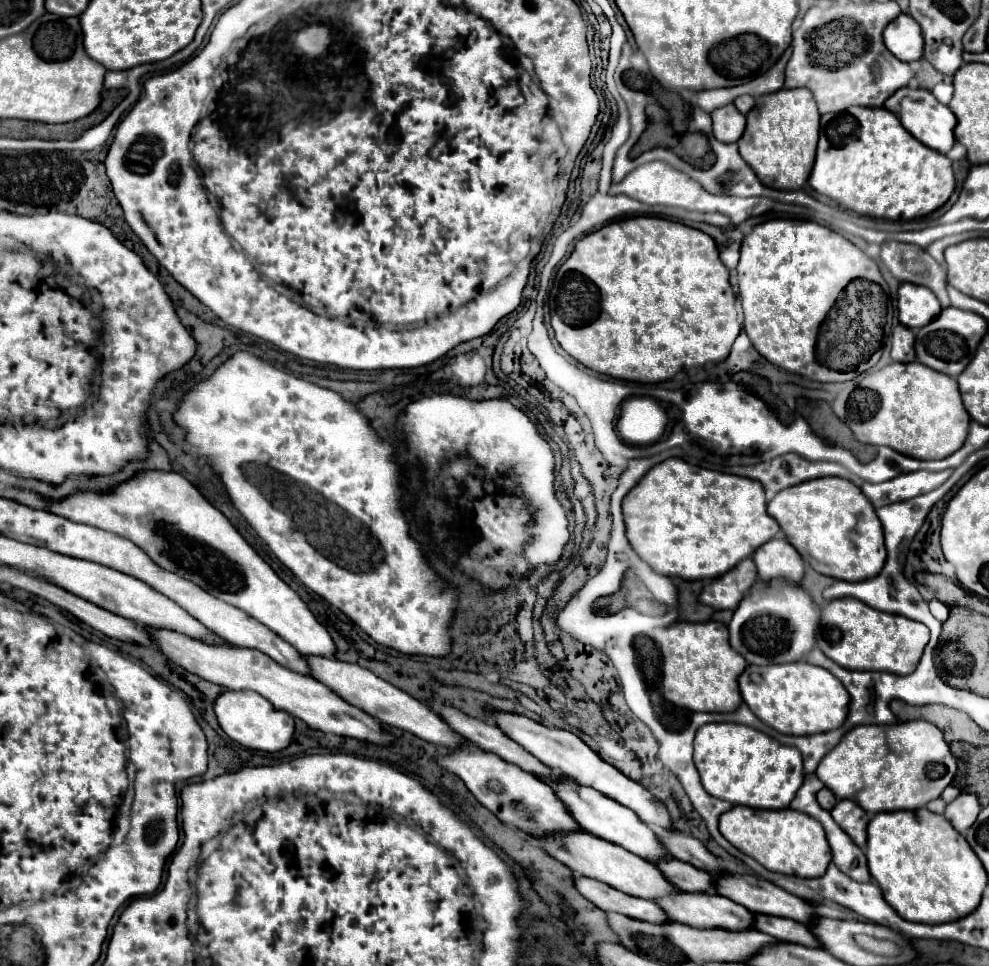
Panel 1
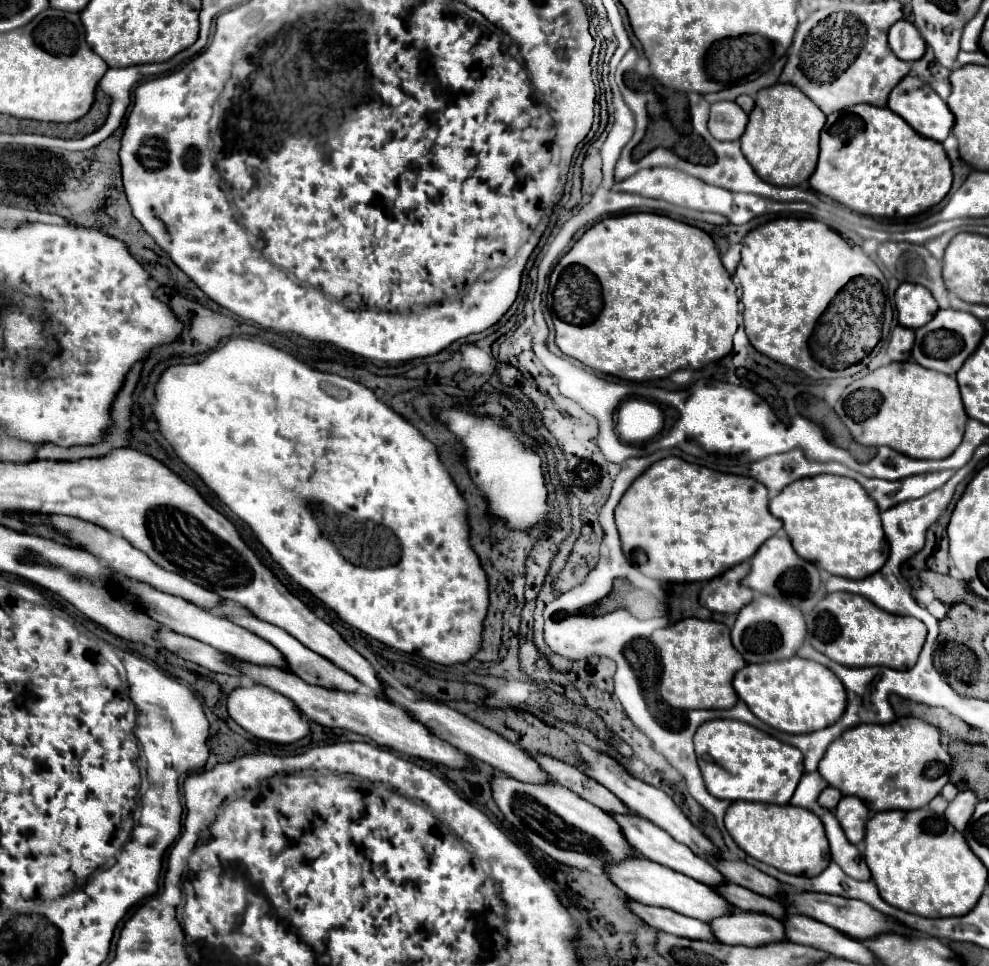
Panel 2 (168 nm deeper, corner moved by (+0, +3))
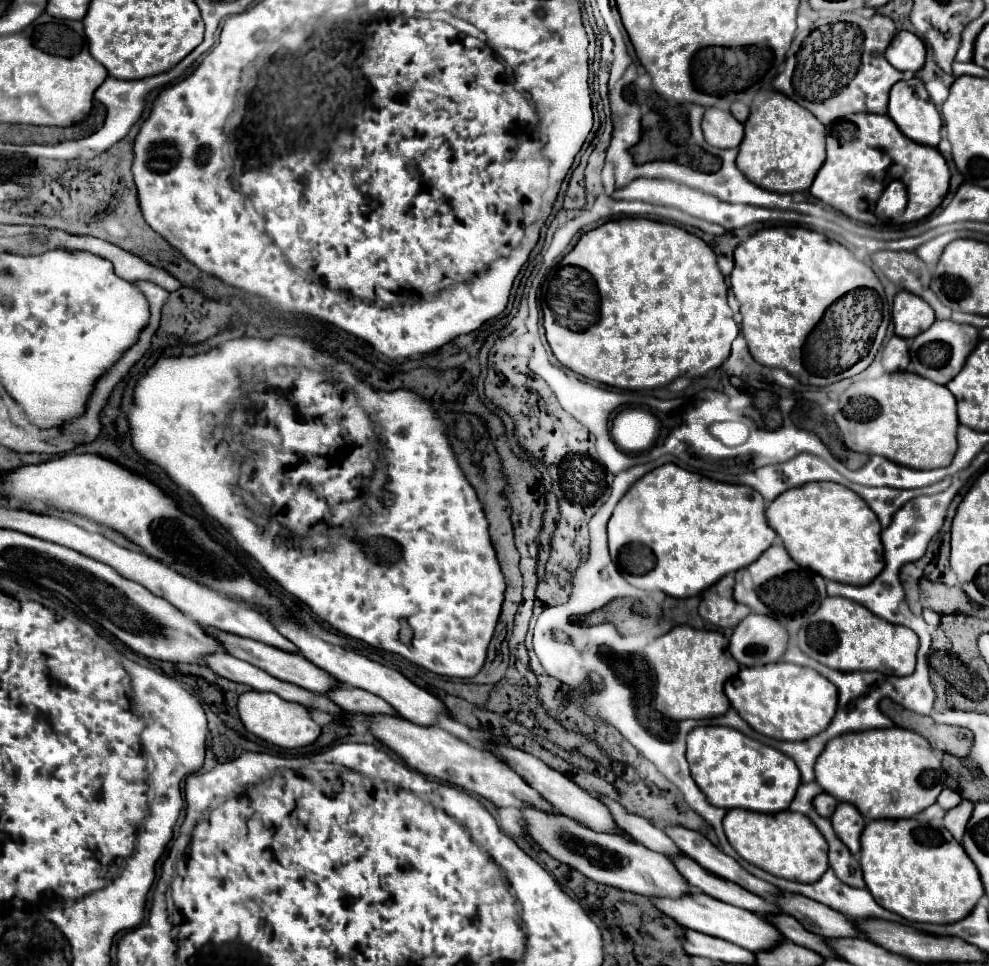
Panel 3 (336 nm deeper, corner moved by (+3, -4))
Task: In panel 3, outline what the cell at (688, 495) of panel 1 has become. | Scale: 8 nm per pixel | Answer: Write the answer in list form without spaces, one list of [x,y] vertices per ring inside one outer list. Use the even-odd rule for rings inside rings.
[[[665,464],[665,466],[659,466],[659,468],[651,470],[651,472],[645,474],[643,478],[639,478],[639,480],[629,488],[629,492],[619,500],[619,504],[615,506],[613,516],[611,516],[609,524],[607,524],[609,550],[611,550],[611,548],[623,548],[625,544],[631,544],[631,542],[639,542],[639,544],[645,544],[645,546],[653,548],[653,554],[655,554],[655,568],[653,568],[653,572],[649,572],[649,576],[639,576],[637,582],[631,580],[633,586],[637,586],[637,588],[641,588],[641,590],[647,590],[646,597],[650,597],[650,594],[651,597],[653,597],[660,592],[678,599],[699,596],[705,588],[713,586],[713,584],[715,584],[717,580],[721,580],[723,576],[735,572],[735,570],[739,570],[739,568],[745,568],[745,566],[753,564],[753,562],[775,542],[777,534],[773,532],[773,528],[767,524],[767,518],[765,518],[767,517],[767,506],[769,506],[769,504],[765,503],[765,500],[761,498],[761,494],[759,494],[759,492],[753,492],[749,486],[733,486],[733,484],[727,484],[727,482],[715,482],[715,480],[711,480],[711,478],[705,478],[705,476],[697,474],[697,472],[689,472],[689,470],[685,470],[685,468],[677,466],[677,464]]]

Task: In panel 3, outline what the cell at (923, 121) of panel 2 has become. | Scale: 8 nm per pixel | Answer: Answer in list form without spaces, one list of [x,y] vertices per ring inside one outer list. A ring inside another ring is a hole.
[[[919,78],[899,80],[891,88],[889,116],[911,140],[937,146],[941,140],[941,116]]]

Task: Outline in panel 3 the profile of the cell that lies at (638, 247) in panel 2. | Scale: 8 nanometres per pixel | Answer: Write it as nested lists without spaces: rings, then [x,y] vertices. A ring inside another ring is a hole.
[[[609,220],[599,228],[583,232],[575,248],[565,256],[565,264],[589,268],[601,288],[601,320],[585,332],[569,332],[553,324],[553,312],[543,308],[543,326],[555,358],[569,370],[621,390],[653,390],[671,384],[679,376],[699,378],[719,368],[739,334],[733,312],[727,304],[725,278],[717,268],[713,250],[697,236],[663,222],[619,222]]]

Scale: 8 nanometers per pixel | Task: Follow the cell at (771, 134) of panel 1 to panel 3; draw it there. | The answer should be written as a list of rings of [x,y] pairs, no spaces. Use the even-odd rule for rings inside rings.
[[[759,90],[751,102],[751,116],[745,122],[745,138],[739,146],[737,168],[745,174],[749,182],[759,188],[771,192],[803,192],[811,188],[817,170],[823,166],[826,159],[826,127],[805,108],[789,100],[785,94],[775,90]]]

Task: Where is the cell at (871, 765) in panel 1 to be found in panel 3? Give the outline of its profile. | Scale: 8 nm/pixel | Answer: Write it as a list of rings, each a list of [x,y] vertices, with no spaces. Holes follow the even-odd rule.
[[[893,726],[829,740],[817,758],[815,782],[839,802],[853,804],[865,818],[911,818],[937,800],[945,786],[945,772],[925,738]]]

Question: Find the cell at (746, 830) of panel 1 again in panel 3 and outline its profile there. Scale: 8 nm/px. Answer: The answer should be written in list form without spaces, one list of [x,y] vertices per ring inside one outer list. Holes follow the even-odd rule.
[[[737,808],[727,812],[723,826],[729,844],[741,858],[779,878],[795,882],[817,882],[829,868],[825,838],[807,816],[801,816],[797,812],[783,810],[777,814],[759,814]]]

